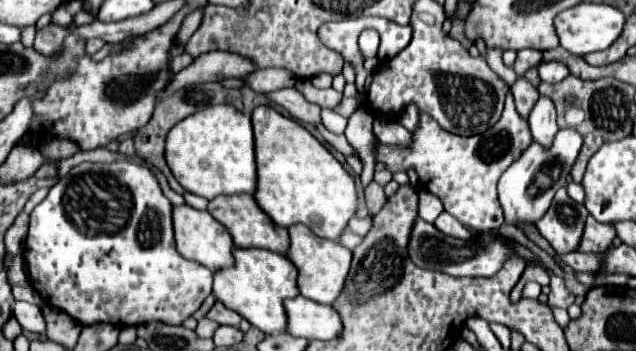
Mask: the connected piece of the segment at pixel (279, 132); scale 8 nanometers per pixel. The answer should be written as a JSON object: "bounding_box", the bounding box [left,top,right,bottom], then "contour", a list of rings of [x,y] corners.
{"bounding_box":[252,105,356,241],"contour":[[[268,105],[252,113],[256,149],[256,193],[254,199],[276,225],[304,223],[318,237],[336,241],[356,213],[356,185],[338,159],[302,125],[280,115]]]}

